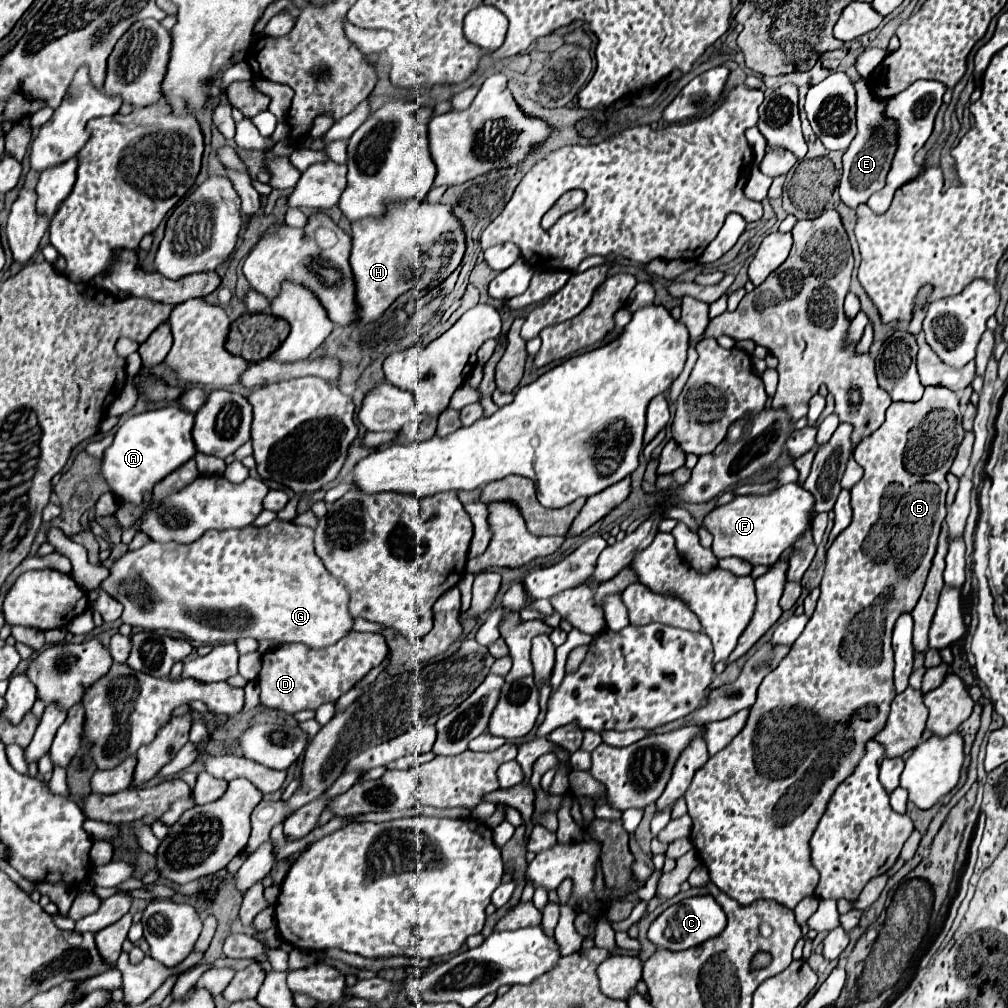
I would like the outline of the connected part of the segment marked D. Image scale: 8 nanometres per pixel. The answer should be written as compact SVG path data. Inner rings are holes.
M349 632L337 644L327 648L307 648L303 644L285 644L279 650L263 654L263 668L259 672L261 704L283 710L287 714L295 714L299 710L317 710L325 702L337 702L339 696L351 690L359 680L363 680L371 668L379 666L385 660L385 656L387 656L387 642L381 634Z

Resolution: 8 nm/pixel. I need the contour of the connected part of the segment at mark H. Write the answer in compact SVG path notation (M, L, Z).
M407 200L403 204L389 204L381 218L357 220L351 224L351 268L357 286L359 322L369 324L377 320L401 294L421 286L429 276L437 276L441 284L463 260L465 230L451 214L449 204L431 204L427 200Z

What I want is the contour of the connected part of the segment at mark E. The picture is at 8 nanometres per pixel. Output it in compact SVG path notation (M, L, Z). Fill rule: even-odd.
M865 80L855 82L855 92L857 92L857 136L843 154L843 176L839 180L839 194L841 200L849 208L857 208L859 204L865 204L871 194L879 192L885 186L885 176L891 168L891 160L895 154L895 122L887 120L883 116L885 102L875 98L873 92L869 90Z

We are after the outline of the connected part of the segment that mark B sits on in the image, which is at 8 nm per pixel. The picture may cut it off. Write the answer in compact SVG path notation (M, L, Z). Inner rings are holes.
M991 358L979 398L979 412L973 424L975 444L971 466L965 472L967 476L961 476L959 480L959 490L947 518L945 476L965 436L955 392L943 386L927 386L919 402L891 404L881 428L857 446L855 462L863 468L863 478L851 488L853 522L827 550L827 566L817 608L785 660L761 682L757 702L749 710L745 728L723 752L717 752L707 760L685 792L689 816L693 820L689 838L701 864L709 870L711 882L743 906L749 906L755 900L775 900L793 910L805 896L813 896L817 888L819 872L813 868L809 852L811 834L815 832L835 788L853 772L865 754L865 744L887 722L889 706L895 698L891 632L897 618L903 612L911 612L921 596L931 560L937 552L943 520L947 522L951 538L963 536L973 488L969 476L983 454L995 380L997 362Z

